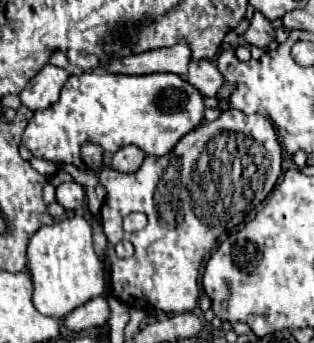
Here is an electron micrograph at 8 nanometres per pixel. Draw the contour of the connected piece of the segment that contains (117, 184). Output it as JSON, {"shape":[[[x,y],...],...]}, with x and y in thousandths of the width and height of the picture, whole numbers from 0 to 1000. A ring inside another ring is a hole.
{"shape":[[[723,318],[697,335],[697,347],[621,370],[589,399],[576,399],[576,411],[532,452],[475,452],[449,481],[449,499],[424,510],[328,487],[315,499],[315,534],[334,545],[341,574],[322,603],[322,656],[347,708],[341,749],[354,761],[354,854],[379,878],[436,901],[513,901],[525,913],[615,907],[634,872],[634,778],[646,755],[685,720],[691,691],[723,673],[729,650],[742,650],[742,662],[774,650],[780,633],[863,563],[889,510],[895,423],[882,411],[876,370],[838,335],[780,335],[755,318]],[[640,440],[646,504],[621,510]],[[424,615],[468,621],[475,650],[455,673],[404,679],[392,673],[392,633]],[[392,697],[404,697],[430,726],[417,755],[373,755],[360,732],[360,720]]]}

